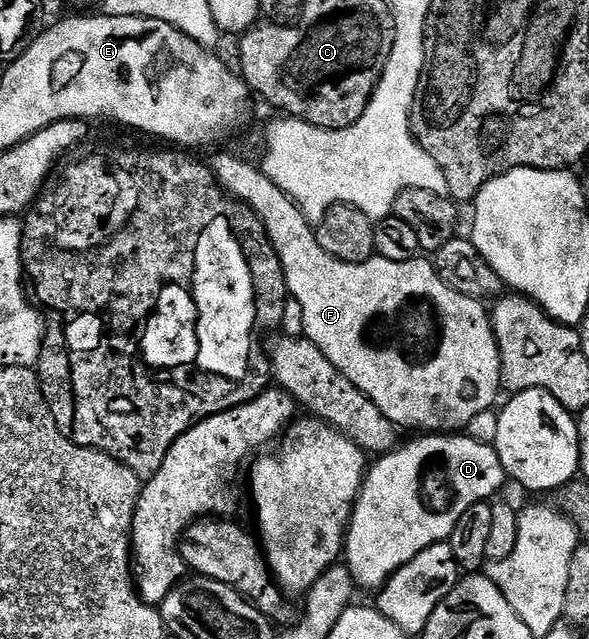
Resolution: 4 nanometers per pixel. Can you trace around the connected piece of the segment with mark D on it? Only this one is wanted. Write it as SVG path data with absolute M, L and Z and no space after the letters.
M427 433L416 439L419 439L416 443L404 442L387 455L378 456L370 464L363 488L359 490L351 526L347 528L345 563L351 568L352 580L360 588L382 587L397 569L413 561L417 553L435 543L448 542L457 521L461 521L461 513L478 503L494 500L503 483L508 482L492 444L473 441L466 433Z

